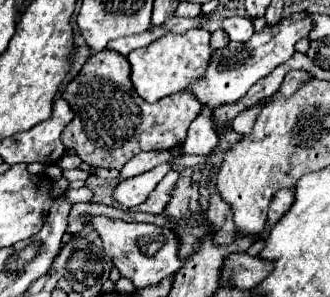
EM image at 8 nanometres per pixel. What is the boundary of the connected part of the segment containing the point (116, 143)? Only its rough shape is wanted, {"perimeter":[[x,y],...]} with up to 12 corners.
{"perimeter":[[115,50],[61,94],[61,142],[89,166],[179,148],[201,106],[145,104]]}

